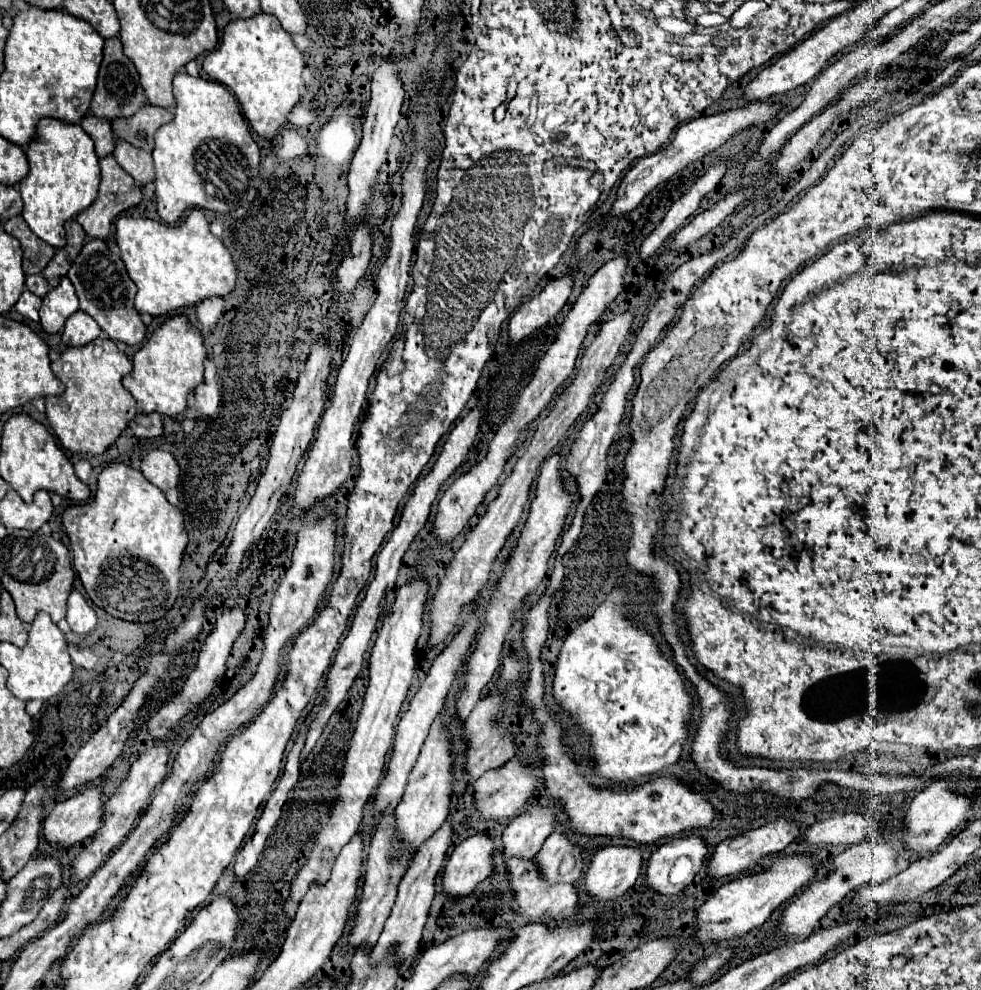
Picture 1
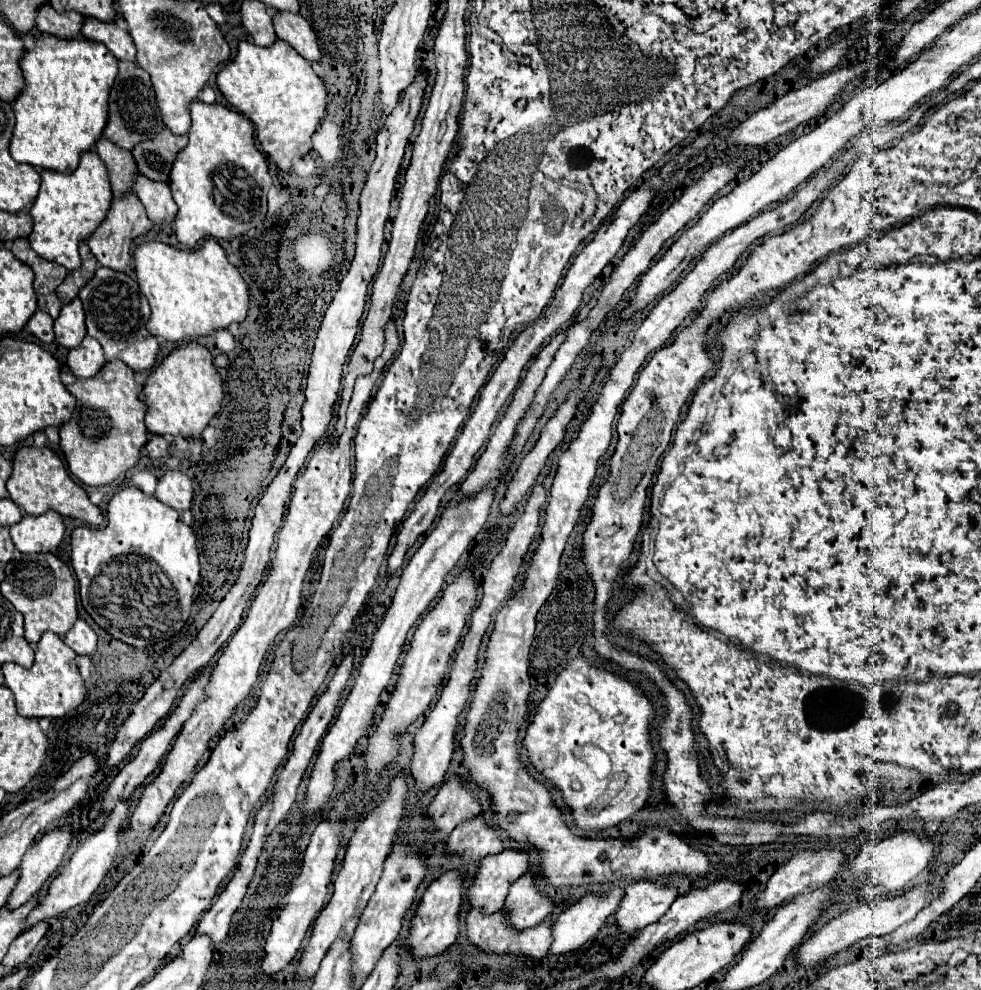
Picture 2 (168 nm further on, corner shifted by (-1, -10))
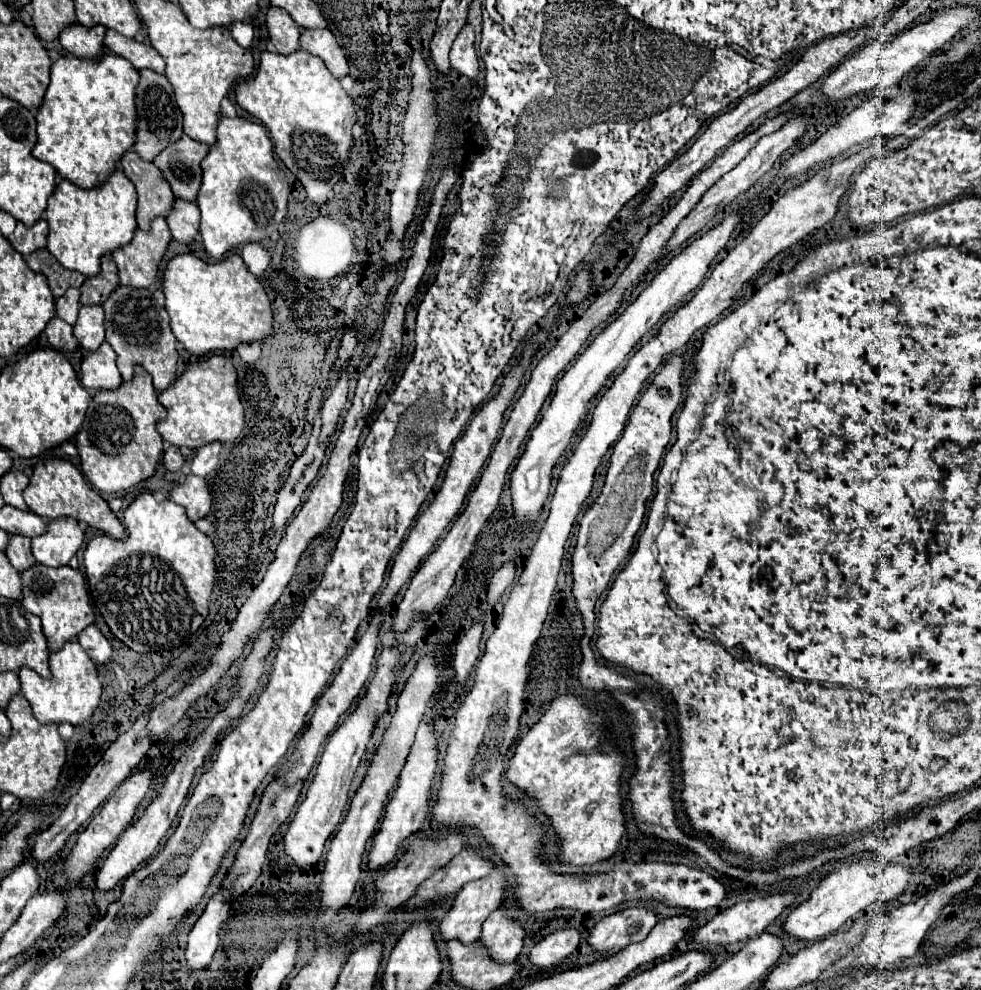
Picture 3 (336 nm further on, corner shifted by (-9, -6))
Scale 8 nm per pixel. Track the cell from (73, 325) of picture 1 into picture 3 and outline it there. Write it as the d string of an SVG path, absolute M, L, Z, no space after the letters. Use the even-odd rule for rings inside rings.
M103 342L95 352L87 354L81 364L83 386L89 390L115 390L115 386L119 386L123 380L115 366L115 358L117 356L107 342Z

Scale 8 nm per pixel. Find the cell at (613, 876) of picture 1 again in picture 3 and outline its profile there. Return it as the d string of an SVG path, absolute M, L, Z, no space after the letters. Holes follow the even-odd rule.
M563 928L545 936L529 952L529 962L535 966L555 966L569 954L573 954L583 940L583 934L577 928Z

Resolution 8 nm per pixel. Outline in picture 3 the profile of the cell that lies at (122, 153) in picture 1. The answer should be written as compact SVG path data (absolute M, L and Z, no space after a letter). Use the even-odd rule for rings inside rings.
M175 198L165 220L173 238L183 244L189 244L199 234L199 208L195 202Z

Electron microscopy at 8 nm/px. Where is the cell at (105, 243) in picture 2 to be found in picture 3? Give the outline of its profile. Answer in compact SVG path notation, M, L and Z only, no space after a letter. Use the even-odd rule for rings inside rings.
M157 216L151 220L151 228L145 232L135 230L131 244L113 250L109 256L117 264L119 282L131 286L151 286L157 280L157 264L171 240L165 218Z

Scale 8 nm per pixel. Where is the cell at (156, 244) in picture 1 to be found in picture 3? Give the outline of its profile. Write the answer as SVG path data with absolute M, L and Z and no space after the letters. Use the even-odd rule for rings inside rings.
M177 254L163 270L161 290L171 318L171 332L195 356L233 350L239 342L263 340L271 332L273 314L265 288L247 270L239 254L227 254L219 262L203 262L193 254Z

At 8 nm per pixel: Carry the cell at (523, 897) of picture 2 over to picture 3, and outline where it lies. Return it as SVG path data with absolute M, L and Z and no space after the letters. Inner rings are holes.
M501 906L483 924L483 932L479 940L489 948L491 954L497 956L497 960L515 960L521 954L523 940L525 940L525 928L517 918L505 916L507 908Z

